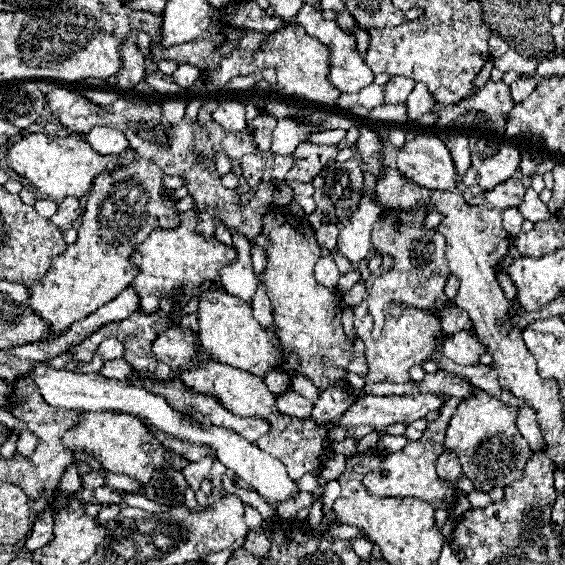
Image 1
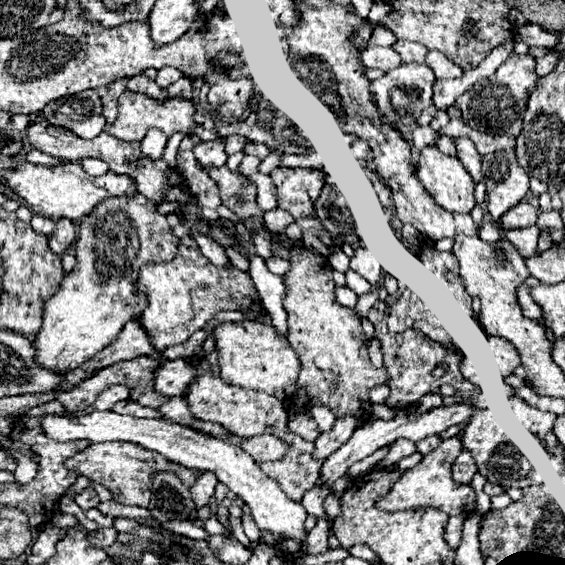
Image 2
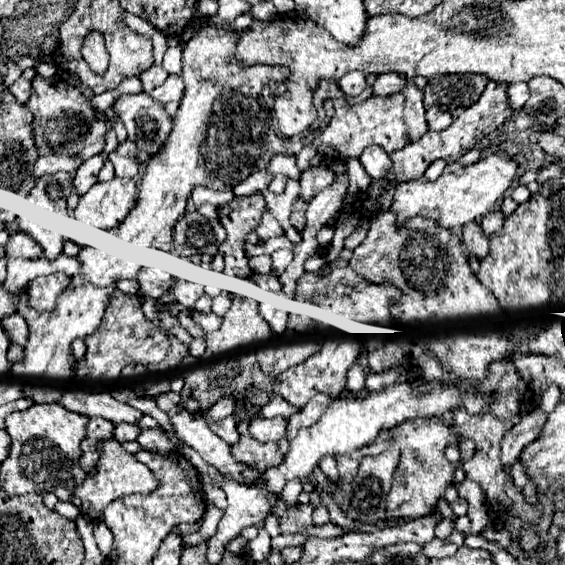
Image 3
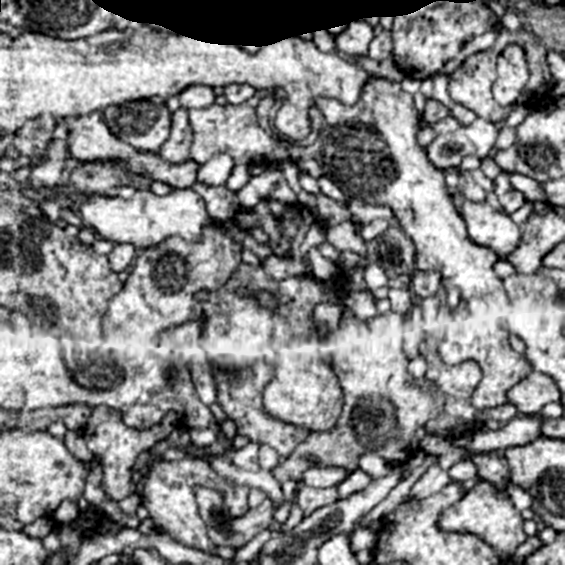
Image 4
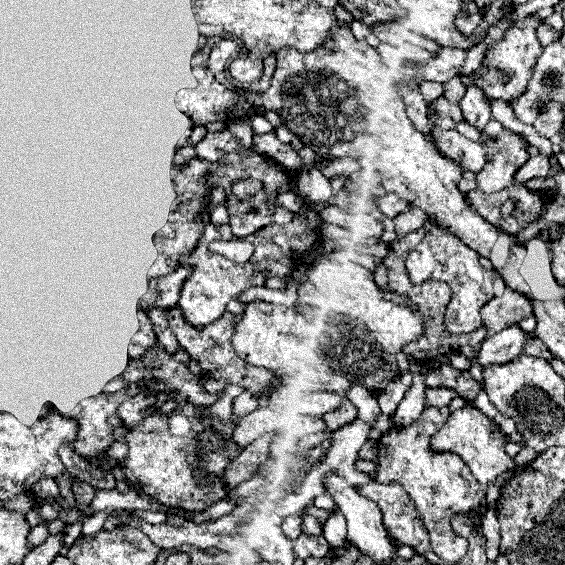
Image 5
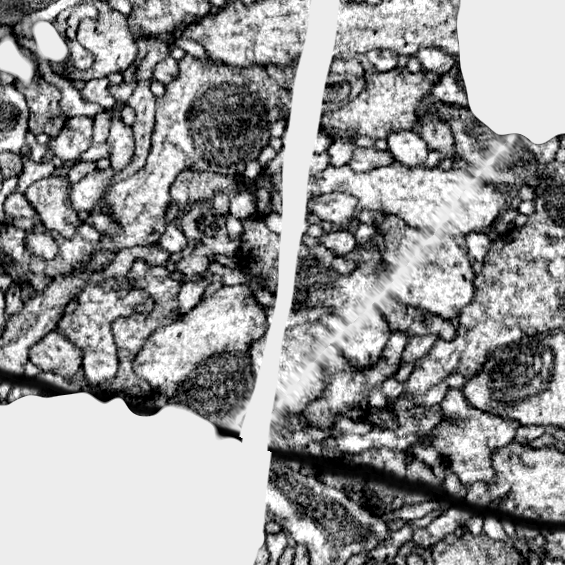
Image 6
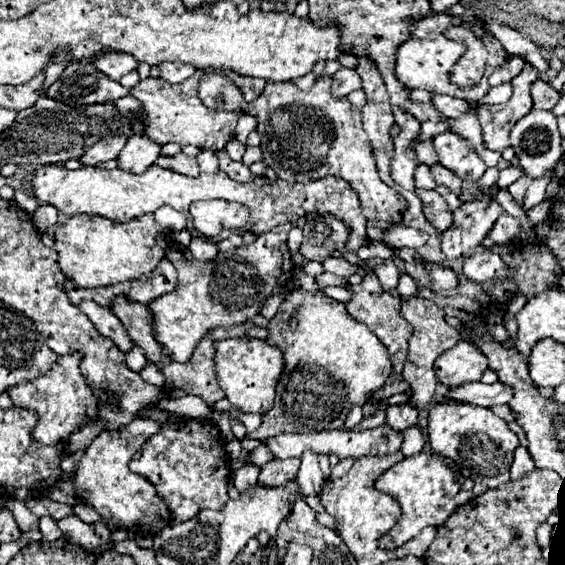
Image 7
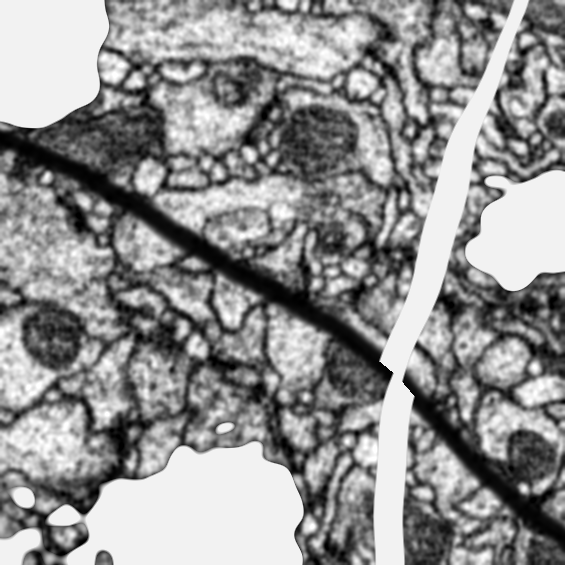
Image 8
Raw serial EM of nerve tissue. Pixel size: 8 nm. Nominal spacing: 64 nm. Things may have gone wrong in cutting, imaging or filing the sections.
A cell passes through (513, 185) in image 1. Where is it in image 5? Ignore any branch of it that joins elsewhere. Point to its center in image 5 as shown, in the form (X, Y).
(537, 167)

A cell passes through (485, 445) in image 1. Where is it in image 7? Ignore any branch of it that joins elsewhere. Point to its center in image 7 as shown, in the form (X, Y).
(476, 437)

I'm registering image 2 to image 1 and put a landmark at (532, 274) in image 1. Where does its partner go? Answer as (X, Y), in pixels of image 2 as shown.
(550, 297)

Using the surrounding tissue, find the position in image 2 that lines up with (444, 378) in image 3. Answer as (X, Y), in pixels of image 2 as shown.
(98, 414)

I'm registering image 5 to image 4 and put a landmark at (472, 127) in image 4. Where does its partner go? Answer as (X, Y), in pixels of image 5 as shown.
(429, 53)

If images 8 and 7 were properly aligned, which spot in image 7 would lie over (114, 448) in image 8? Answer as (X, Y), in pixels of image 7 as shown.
(64, 454)

